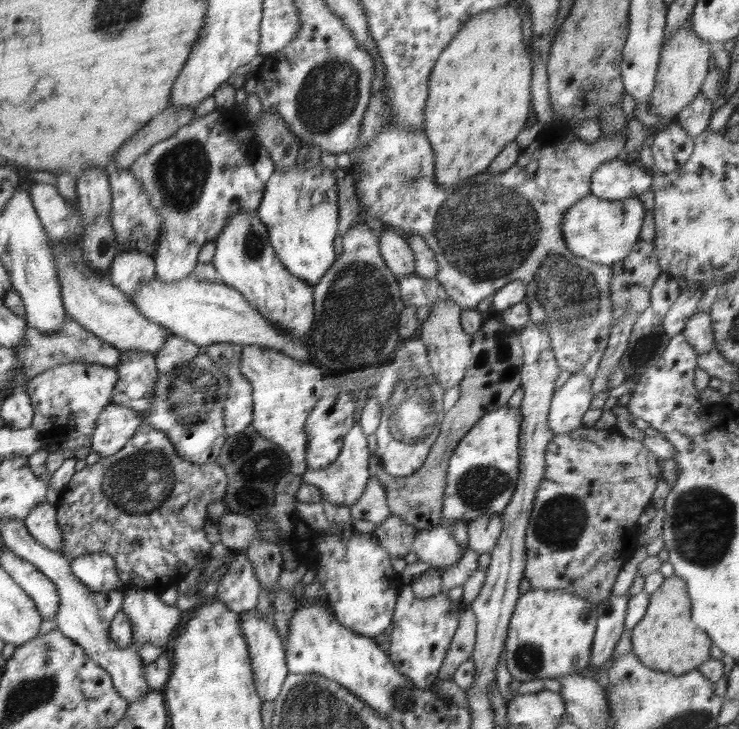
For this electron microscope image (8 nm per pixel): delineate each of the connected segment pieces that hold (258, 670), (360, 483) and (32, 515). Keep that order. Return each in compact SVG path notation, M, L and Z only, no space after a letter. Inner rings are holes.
M256 609L240 613L240 629L248 643L248 656L253 670L255 690L258 696L266 702L276 700L282 684L289 672L286 664L286 651L282 638L279 638L277 628L260 618Z
M354 423L350 431L346 433L342 449L334 462L320 469L307 469L306 472L301 474L301 483L310 483L317 486L324 499L328 499L336 505L346 505L350 508L356 499L362 497L371 477L368 471L368 457L370 457L370 450L366 435L359 423Z
M48 501L36 503L26 515L25 525L32 538L44 546L62 552L62 532L58 526L56 506Z

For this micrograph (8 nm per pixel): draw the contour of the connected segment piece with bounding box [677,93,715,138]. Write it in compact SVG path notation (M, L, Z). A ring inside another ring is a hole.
M698 93L694 100L677 115L677 122L694 138L708 127L714 112L712 101L708 101L702 93Z

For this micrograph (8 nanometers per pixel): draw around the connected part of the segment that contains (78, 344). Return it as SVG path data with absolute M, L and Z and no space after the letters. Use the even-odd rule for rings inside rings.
M68 315L65 316L61 328L51 334L41 334L38 329L31 328L26 323L25 338L13 352L22 365L19 366L21 369L19 378L11 380L7 385L10 391L23 388L32 378L54 368L54 366L64 365L64 363L102 363L114 370L120 363L119 351L114 346L103 342L99 336L95 336L92 332L86 330L84 326L81 326L74 318Z

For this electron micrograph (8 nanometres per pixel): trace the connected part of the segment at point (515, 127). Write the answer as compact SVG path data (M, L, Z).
M510 3L484 10L470 17L435 62L428 80L428 100L423 132L434 151L436 185L449 187L455 182L487 170L504 147L515 140L530 114L532 59L522 35L522 10Z

